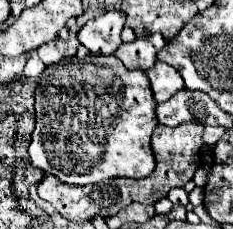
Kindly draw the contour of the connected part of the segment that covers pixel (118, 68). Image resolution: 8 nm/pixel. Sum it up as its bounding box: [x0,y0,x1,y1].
[31,55,159,185]

